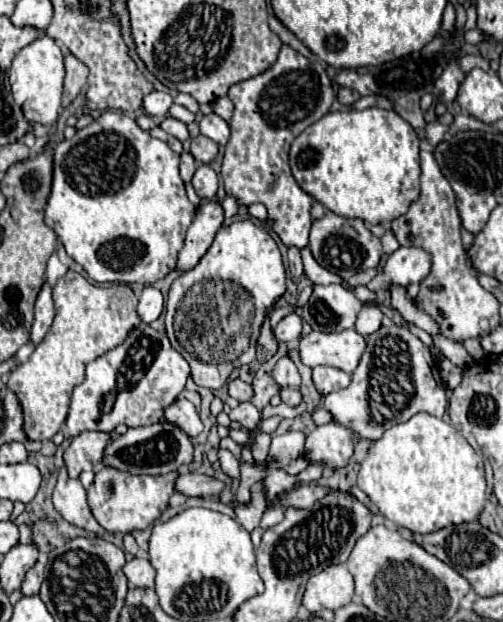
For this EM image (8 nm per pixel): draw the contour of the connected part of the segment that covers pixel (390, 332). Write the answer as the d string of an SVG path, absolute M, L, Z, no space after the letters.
M392 324L382 326L366 338L366 352L352 374L350 386L326 394L324 408L332 414L336 424L342 424L354 432L354 442L374 442L382 438L388 428L406 422L418 412L428 412L442 418L448 408L448 400L442 380L434 372L430 348L424 346L408 328Z

